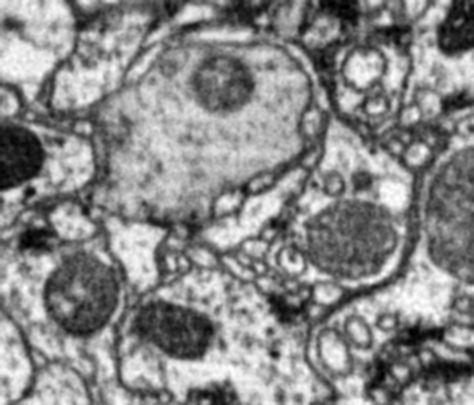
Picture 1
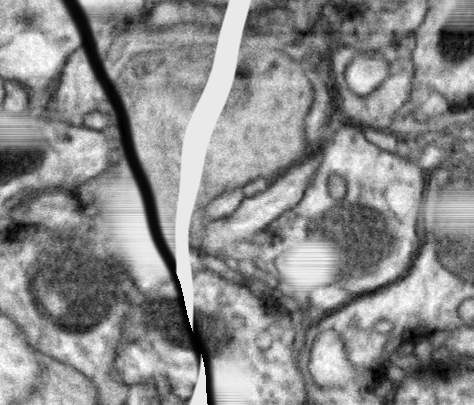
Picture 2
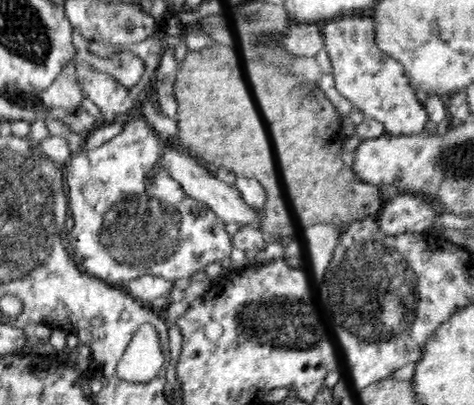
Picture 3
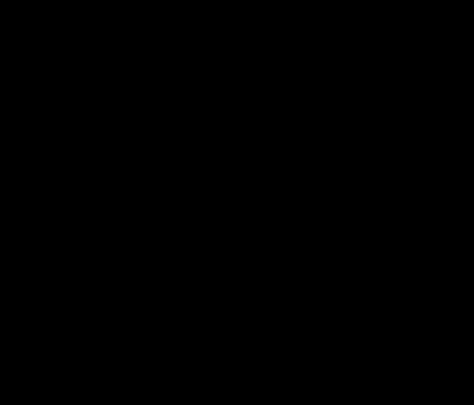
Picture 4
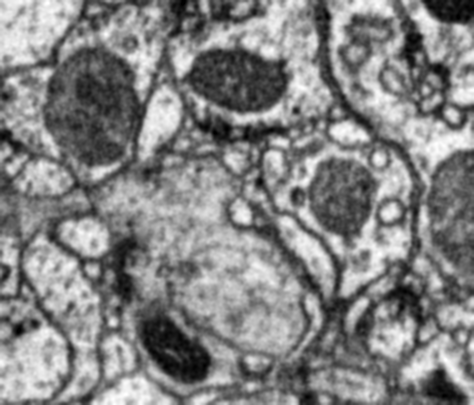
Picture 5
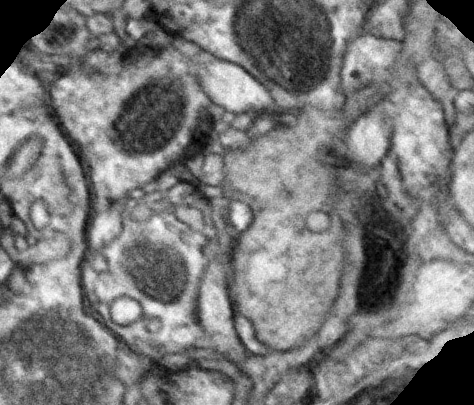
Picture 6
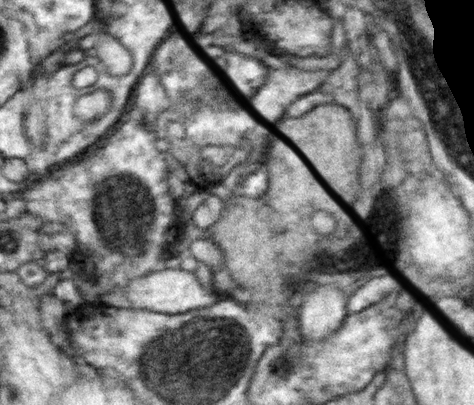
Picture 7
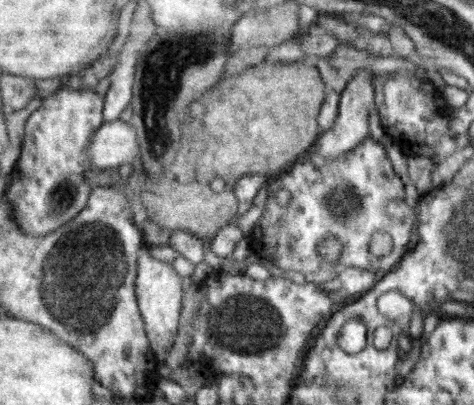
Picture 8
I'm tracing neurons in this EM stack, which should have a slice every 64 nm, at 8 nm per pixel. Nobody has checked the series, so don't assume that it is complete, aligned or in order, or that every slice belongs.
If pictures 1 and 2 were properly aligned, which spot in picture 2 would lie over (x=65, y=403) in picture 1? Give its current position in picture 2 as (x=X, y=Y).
(x=64, y=399)

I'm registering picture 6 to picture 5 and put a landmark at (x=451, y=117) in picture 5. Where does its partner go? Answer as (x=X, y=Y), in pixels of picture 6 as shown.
(x=18, y=278)

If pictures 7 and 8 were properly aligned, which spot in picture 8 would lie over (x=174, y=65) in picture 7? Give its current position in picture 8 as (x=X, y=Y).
(x=375, y=253)

